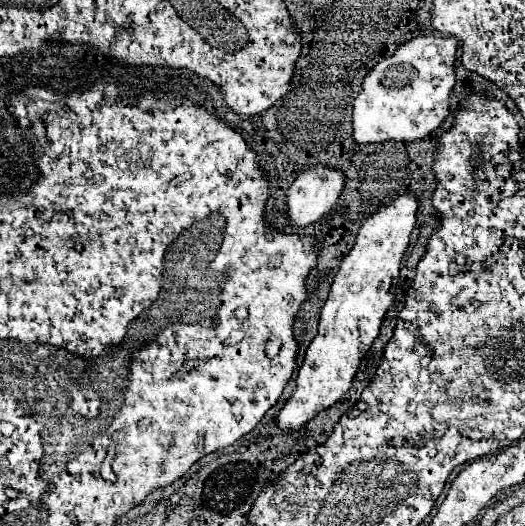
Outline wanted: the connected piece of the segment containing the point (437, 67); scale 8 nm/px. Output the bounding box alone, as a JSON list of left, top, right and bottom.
[353,36,455,144]

